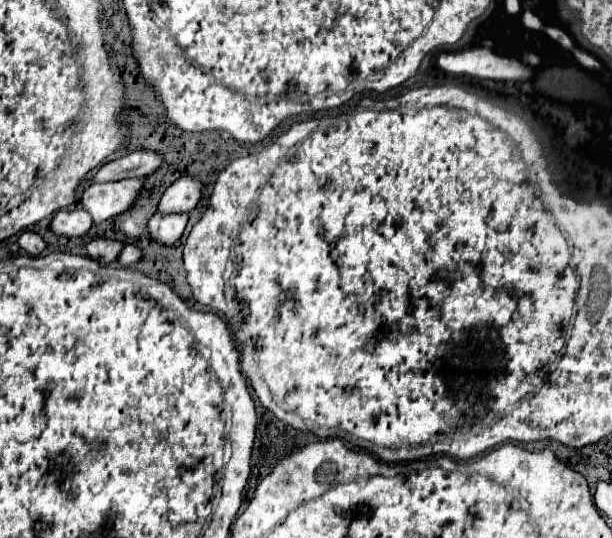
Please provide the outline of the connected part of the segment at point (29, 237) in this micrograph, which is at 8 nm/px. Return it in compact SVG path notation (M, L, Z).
M23 232L17 242L19 242L19 246L21 246L25 252L29 252L31 256L39 256L39 254L43 252L43 248L45 248L43 238L41 238L39 234L35 234L35 232Z

